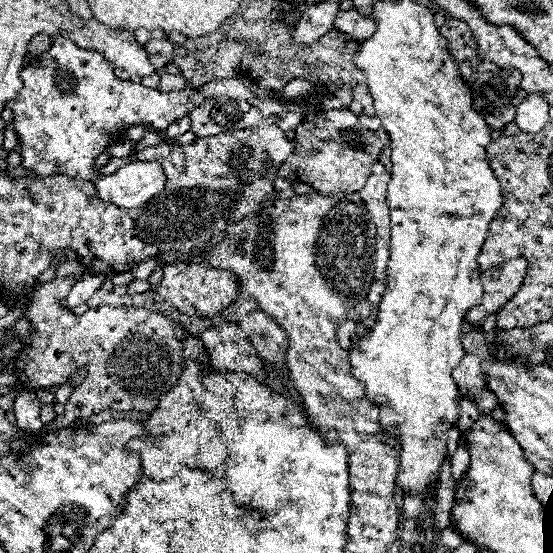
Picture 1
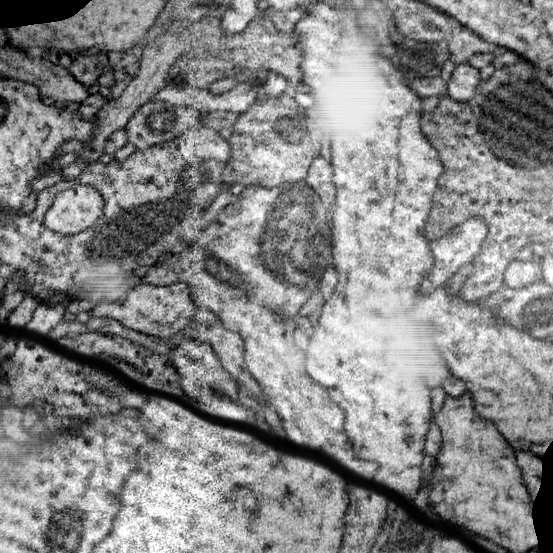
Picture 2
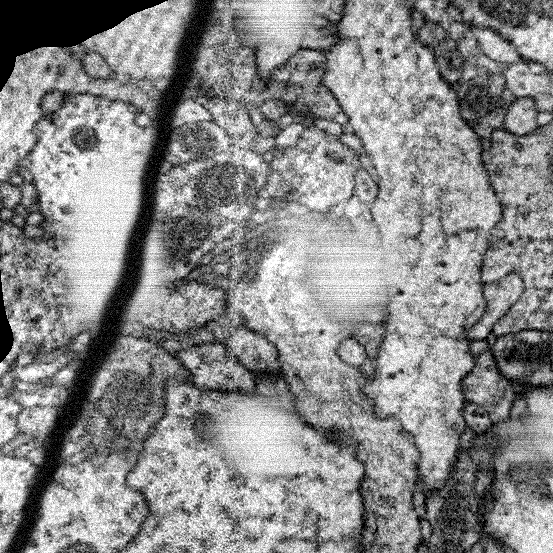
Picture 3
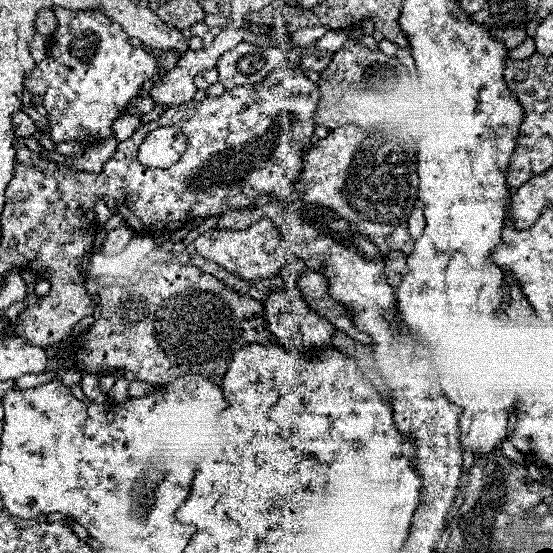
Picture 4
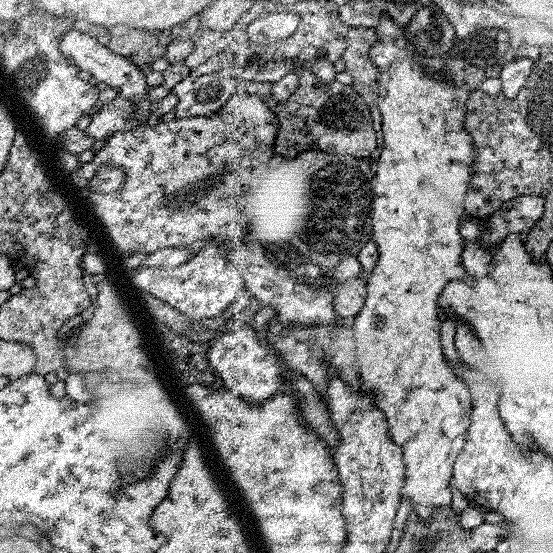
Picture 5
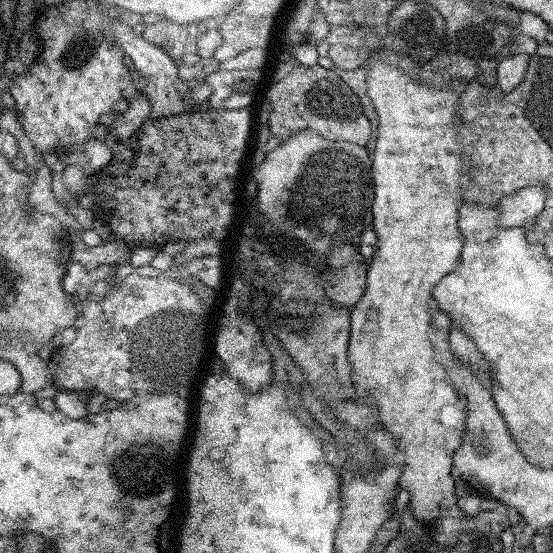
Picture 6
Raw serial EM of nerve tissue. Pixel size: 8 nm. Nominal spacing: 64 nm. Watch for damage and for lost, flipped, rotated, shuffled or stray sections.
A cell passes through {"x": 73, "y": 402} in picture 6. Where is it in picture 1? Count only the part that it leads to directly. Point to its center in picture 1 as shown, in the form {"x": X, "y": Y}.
{"x": 27, "y": 410}

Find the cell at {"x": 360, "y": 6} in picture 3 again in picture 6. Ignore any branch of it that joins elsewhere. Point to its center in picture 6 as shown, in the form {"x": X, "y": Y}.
{"x": 417, "y": 174}

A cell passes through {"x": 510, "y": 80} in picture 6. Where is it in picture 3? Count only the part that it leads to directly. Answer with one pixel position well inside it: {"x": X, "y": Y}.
{"x": 521, "y": 120}

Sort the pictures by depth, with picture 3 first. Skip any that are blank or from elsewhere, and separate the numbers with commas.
3, 1, 2, 4, 5, 6

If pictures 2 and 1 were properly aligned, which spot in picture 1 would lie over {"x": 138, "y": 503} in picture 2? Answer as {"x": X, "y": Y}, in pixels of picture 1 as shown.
{"x": 143, "y": 506}

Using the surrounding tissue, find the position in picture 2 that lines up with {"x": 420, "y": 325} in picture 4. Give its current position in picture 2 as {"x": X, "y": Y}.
{"x": 328, "y": 393}

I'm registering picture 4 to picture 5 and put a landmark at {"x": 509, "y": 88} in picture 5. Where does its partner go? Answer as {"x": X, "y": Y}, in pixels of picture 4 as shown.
{"x": 543, "y": 49}

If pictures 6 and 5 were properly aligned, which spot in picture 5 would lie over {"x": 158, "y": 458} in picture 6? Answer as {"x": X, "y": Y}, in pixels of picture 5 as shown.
{"x": 160, "y": 438}

